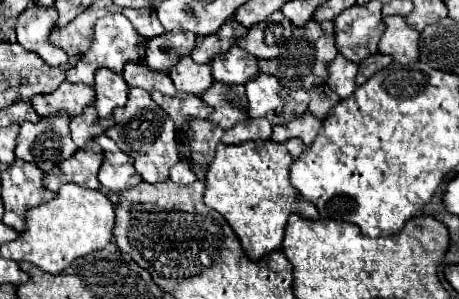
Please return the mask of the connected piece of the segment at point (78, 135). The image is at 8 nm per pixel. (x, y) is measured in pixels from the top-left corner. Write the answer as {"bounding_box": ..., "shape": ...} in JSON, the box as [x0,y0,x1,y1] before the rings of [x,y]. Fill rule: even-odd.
{"bounding_box":[70,106,114,148],"shape":[[[88,106],[88,110],[84,110],[84,114],[76,116],[70,120],[70,132],[72,132],[72,140],[78,148],[84,148],[90,140],[94,140],[96,136],[104,134],[110,126],[114,124],[112,118],[102,120],[96,114],[94,106]]]}

